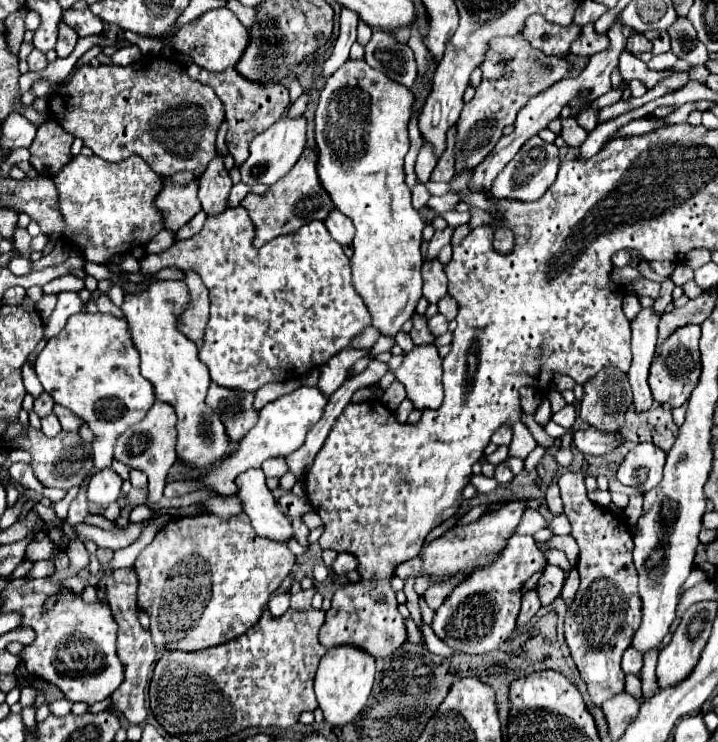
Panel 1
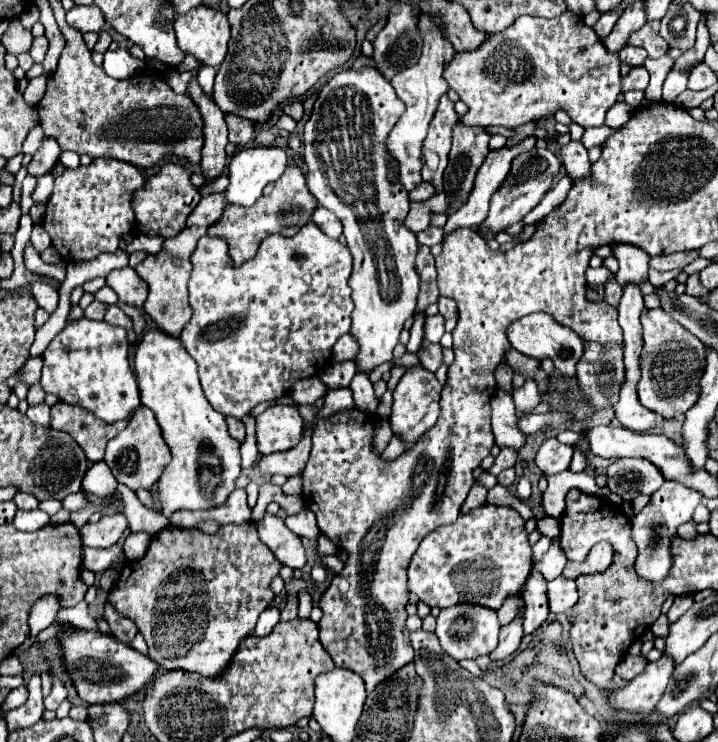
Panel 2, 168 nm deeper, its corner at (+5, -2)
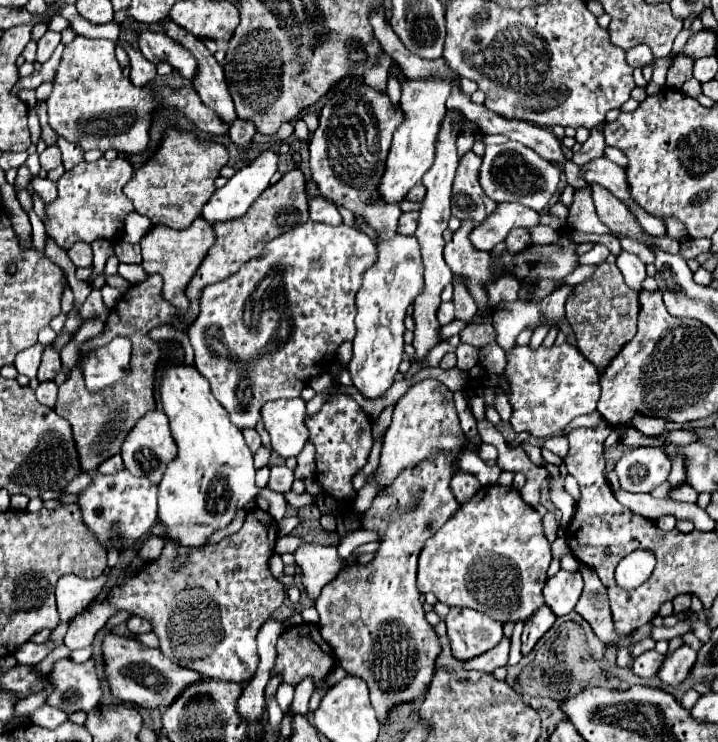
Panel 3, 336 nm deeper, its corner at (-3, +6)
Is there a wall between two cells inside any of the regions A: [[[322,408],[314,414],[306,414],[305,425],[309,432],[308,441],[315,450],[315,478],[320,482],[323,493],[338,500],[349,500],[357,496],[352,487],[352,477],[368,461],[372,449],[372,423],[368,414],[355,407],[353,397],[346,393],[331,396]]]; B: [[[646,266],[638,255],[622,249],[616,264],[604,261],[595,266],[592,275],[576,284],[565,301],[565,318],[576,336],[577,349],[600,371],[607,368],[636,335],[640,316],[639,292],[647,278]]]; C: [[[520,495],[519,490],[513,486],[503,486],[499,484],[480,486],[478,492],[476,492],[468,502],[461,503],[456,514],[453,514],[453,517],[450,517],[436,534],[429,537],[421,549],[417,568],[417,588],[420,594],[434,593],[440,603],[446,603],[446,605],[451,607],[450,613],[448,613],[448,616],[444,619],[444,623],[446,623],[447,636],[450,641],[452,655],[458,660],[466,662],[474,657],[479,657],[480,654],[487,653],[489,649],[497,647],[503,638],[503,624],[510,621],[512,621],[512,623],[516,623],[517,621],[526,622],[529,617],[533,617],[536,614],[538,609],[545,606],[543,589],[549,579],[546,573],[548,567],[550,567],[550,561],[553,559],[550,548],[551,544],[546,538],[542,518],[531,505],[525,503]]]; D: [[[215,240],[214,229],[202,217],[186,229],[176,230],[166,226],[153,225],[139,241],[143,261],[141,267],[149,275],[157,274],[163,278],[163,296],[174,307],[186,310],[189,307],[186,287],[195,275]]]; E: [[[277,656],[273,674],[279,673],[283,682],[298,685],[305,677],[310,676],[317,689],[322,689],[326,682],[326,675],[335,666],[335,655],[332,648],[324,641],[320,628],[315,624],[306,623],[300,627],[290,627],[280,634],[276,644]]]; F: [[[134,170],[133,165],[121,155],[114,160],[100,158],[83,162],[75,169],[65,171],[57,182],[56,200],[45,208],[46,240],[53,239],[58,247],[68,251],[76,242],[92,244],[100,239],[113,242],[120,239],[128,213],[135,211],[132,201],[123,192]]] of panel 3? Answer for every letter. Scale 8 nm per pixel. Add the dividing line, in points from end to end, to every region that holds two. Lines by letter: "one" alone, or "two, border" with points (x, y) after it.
A: one
B: two, border (615, 264), (621, 272), (623, 281), (638, 292)
C: two, border (451, 608), (454, 605), (472, 608), (503, 623)
D: one
E: one
F: one

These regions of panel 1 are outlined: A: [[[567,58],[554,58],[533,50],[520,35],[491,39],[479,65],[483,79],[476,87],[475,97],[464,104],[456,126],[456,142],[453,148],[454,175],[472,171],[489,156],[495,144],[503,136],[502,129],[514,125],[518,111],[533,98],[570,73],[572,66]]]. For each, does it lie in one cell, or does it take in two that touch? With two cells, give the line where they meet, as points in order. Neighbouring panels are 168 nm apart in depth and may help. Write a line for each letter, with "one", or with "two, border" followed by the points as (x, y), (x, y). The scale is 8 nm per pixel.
A: one

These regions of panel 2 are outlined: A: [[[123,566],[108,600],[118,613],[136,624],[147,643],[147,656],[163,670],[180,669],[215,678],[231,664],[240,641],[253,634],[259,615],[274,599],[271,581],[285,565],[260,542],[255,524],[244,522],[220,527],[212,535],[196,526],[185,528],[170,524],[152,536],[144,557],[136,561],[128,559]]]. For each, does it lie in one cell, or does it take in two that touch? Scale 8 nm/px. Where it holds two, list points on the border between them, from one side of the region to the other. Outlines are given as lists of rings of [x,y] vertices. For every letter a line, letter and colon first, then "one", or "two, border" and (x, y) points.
A: one

